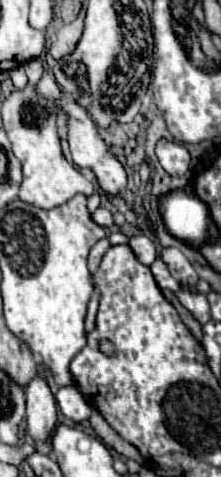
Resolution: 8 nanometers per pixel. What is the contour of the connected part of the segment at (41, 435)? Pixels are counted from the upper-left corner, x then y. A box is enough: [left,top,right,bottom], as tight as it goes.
[25,377,57,441]

